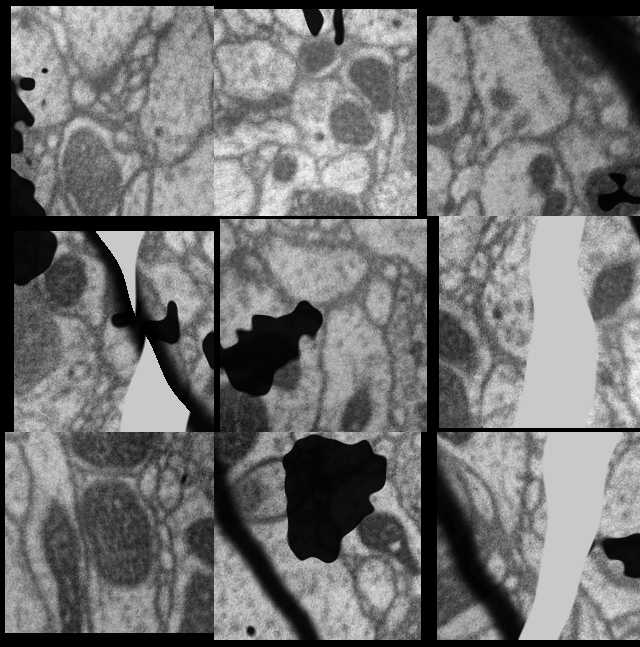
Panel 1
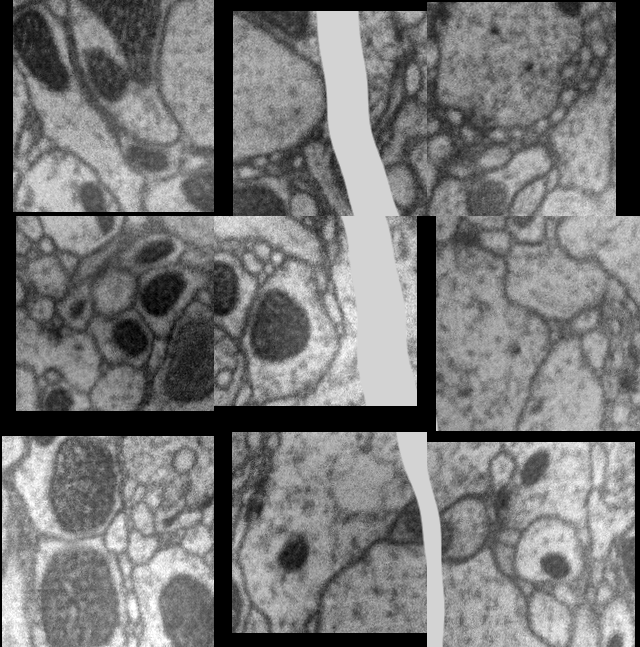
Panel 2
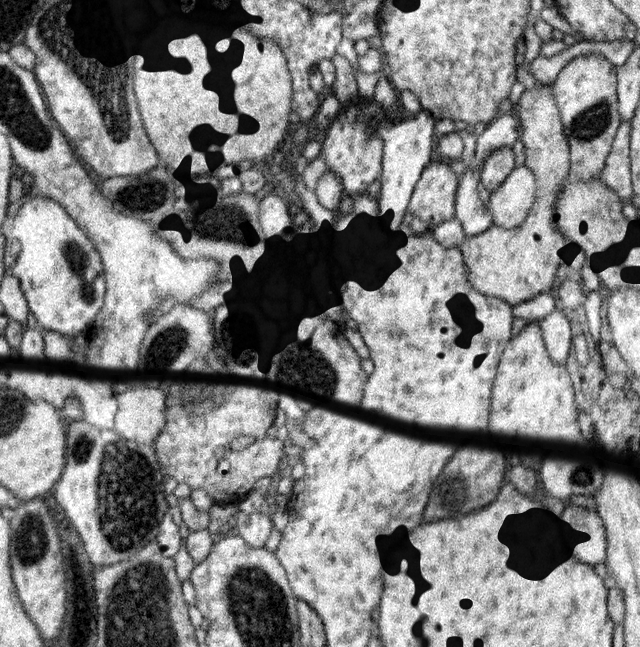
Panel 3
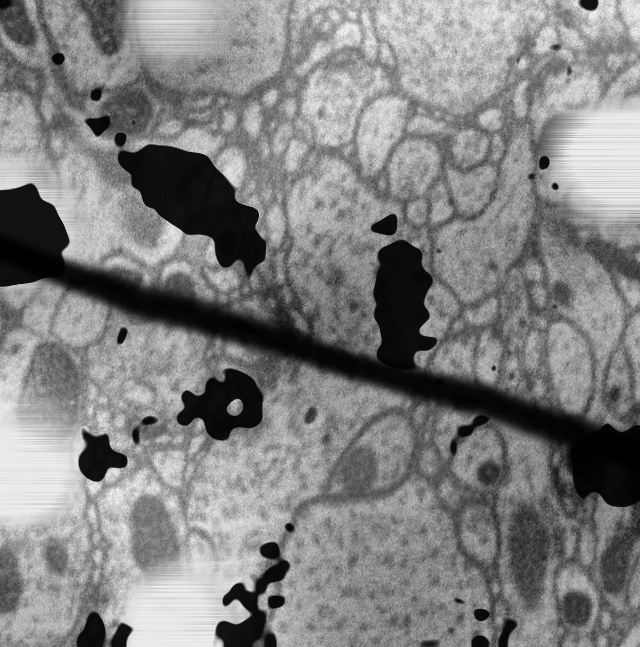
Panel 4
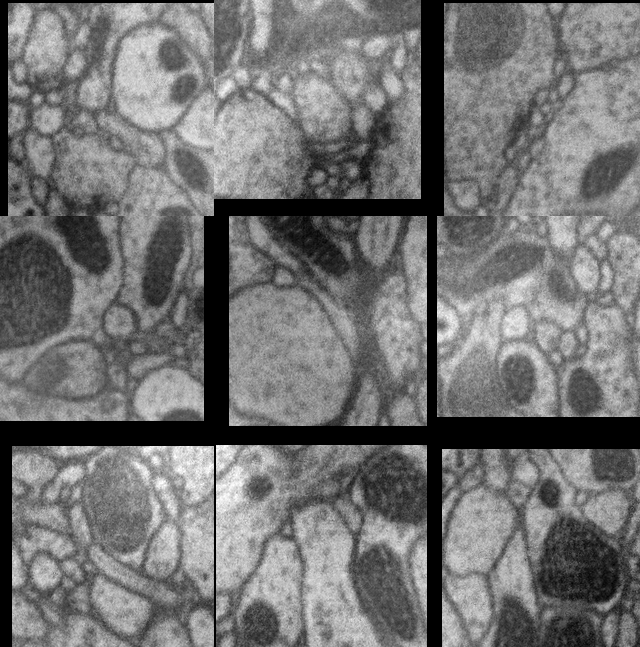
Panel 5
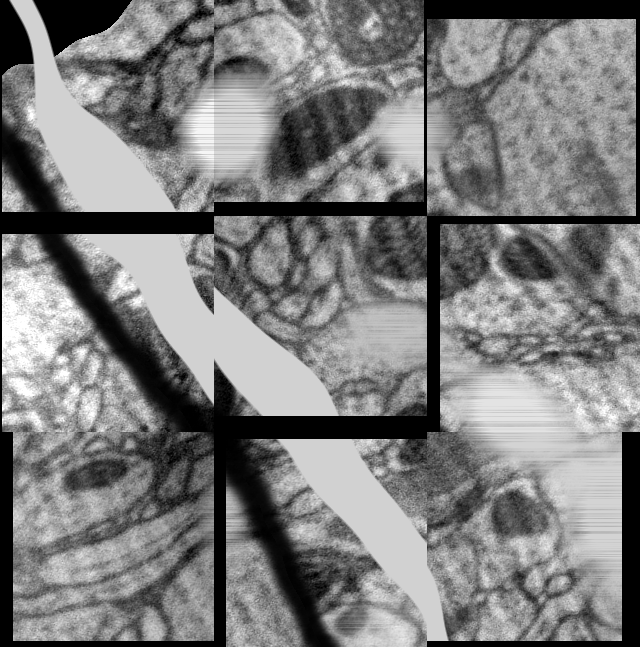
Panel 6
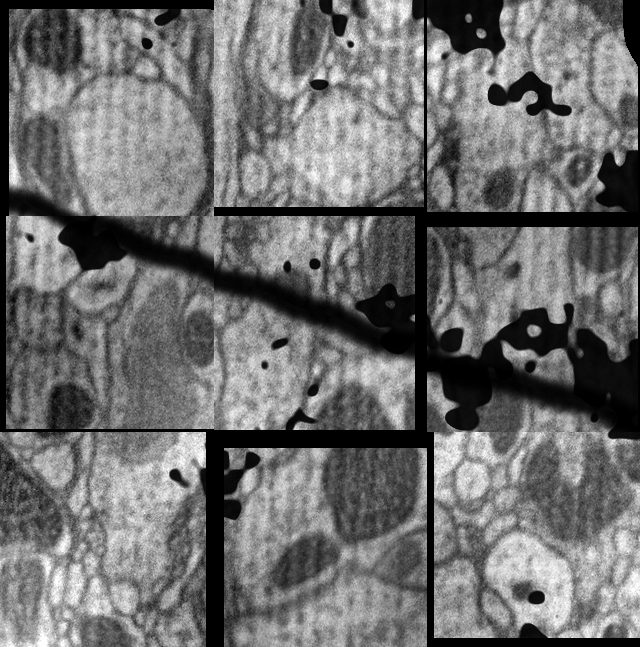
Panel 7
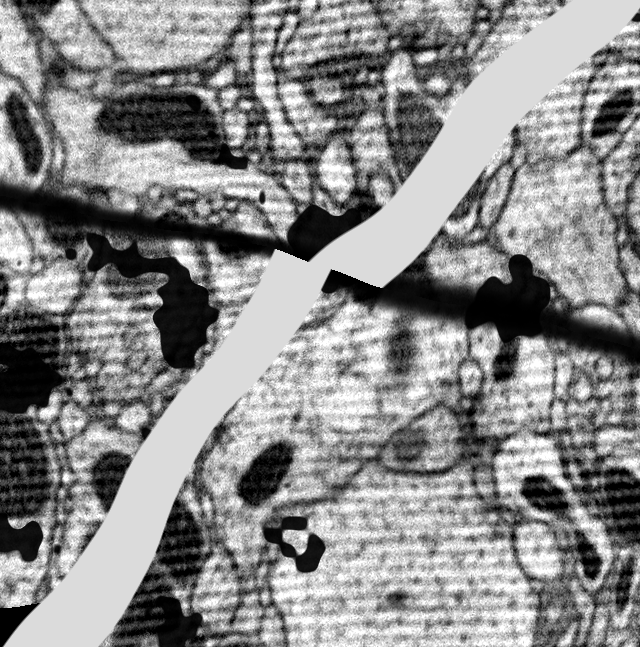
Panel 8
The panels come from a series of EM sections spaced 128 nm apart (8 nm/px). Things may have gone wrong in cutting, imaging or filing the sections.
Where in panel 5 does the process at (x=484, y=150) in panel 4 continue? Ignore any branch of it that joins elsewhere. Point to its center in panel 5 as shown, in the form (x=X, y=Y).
(x=163, y=558)

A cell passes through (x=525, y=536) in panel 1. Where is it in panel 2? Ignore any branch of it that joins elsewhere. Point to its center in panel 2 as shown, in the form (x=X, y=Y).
(x=401, y=188)

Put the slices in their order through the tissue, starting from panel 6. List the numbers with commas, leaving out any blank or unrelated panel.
6, 7, 5, 1, 8, 2, 3, 4

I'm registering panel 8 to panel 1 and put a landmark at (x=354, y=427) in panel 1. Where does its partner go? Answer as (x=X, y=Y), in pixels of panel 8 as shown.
(x=512, y=360)

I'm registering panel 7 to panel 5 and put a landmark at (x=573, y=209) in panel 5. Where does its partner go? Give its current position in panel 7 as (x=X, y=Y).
(x=252, y=616)

